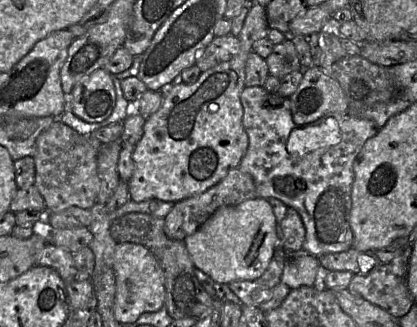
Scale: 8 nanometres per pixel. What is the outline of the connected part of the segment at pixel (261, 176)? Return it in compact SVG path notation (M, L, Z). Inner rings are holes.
M264 86L245 87L241 93L240 99L243 106L242 124L248 135L248 148L240 164L238 165L238 168L241 171L248 173L252 176L256 186L257 197L264 199L276 198L282 201L289 208L293 208L299 213L306 231L305 240L303 242L303 250L305 252L308 252L313 256L319 257L323 254L338 253L350 249L353 243L353 232L351 230L349 222L351 210L351 193L354 181L353 164L357 155L364 146L365 142L371 137L375 136L377 132L380 130L378 125L374 121L358 116L353 116L349 113L333 113L326 115L311 124L305 126L298 126L293 122L292 119L289 98L283 97L280 93L268 92ZM286 176L292 177L295 180L302 180L304 182L304 188L302 190L297 191L294 194L285 194L280 190L276 189L273 184L274 180L278 177Z

